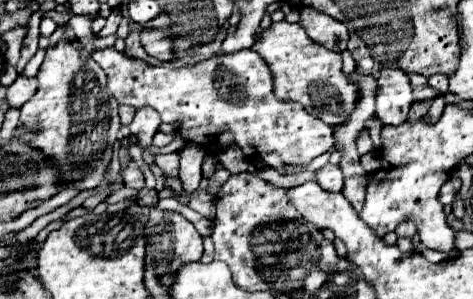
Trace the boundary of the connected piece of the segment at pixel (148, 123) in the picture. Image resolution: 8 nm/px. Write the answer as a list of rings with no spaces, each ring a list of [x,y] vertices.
[[[143,106],[143,108],[139,108],[139,110],[135,112],[135,118],[133,118],[133,122],[129,124],[129,130],[131,130],[133,136],[139,138],[141,146],[147,148],[147,146],[151,144],[153,134],[155,134],[157,128],[159,128],[159,124],[161,124],[159,114],[157,114],[153,108]]]

